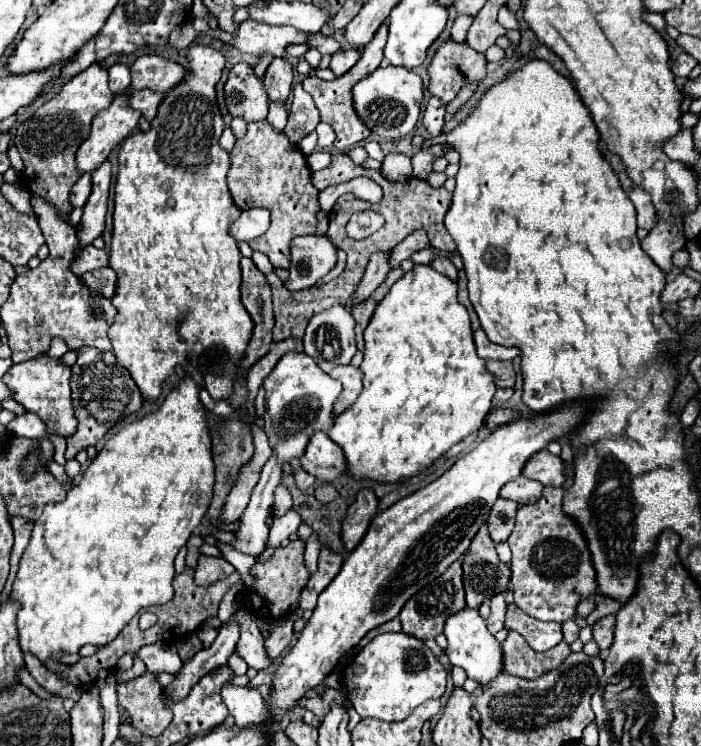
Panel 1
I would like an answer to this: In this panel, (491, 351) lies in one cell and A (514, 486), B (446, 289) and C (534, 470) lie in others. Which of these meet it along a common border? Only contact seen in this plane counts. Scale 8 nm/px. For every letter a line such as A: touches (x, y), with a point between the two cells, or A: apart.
A: apart
B: touches (476, 348)
C: apart

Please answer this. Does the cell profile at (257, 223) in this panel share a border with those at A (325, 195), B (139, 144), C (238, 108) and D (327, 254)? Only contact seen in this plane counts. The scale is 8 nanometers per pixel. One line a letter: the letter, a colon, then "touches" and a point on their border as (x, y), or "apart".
A: apart
B: touches (230, 226)
C: apart
D: apart

